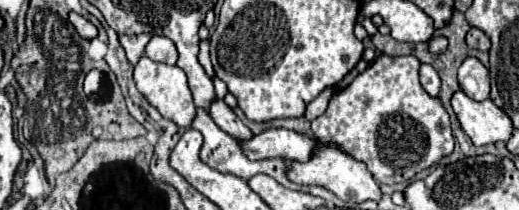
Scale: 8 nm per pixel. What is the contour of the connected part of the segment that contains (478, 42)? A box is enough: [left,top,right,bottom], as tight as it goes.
[466,27,490,51]

